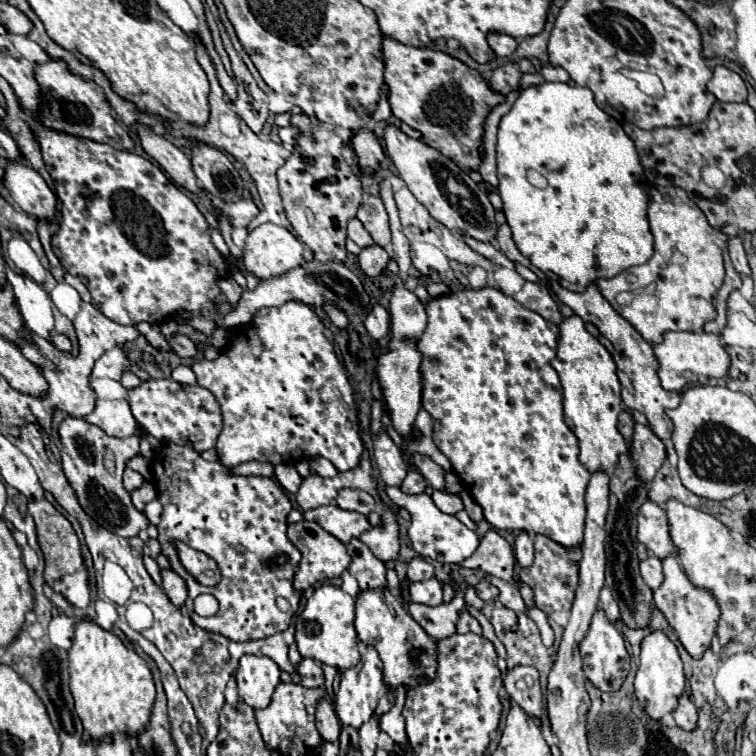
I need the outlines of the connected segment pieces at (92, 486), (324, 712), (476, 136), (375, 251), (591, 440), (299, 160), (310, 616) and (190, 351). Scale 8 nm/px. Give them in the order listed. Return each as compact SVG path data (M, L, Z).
M66 418L60 424L60 442L62 442L62 468L64 476L74 488L80 506L84 512L98 522L102 528L122 536L122 538L134 538L140 530L148 528L148 518L134 508L128 490L122 484L122 472L126 468L126 462L140 454L140 438L135 434L130 438L112 438L104 434L98 426L88 424L80 418Z
M326 700L318 702L316 728L318 728L320 736L322 736L322 740L326 740L326 742L338 742L342 726L340 726L340 720L338 720L334 708Z
M392 38L382 40L382 58L384 58L384 84L388 86L388 104L392 108L392 114L408 124L410 128L418 130L422 134L422 142L446 158L450 158L458 168L464 172L478 170L482 162L480 146L484 140L484 126L490 110L504 102L504 94L492 90L490 82L482 78L482 74L474 68L468 68L458 58L430 48L414 48L404 46Z
M372 246L372 248L364 248L358 256L358 262L360 262L360 268L366 276L370 278L376 278L384 268L386 268L386 262L388 262L388 252L382 248L382 246Z
M580 316L564 318L558 326L558 354L552 368L558 372L564 388L564 418L580 444L580 462L590 474L616 468L620 454L626 452L626 440L618 432L618 414L622 412L620 382L610 352L586 330Z
M294 110L292 126L298 126L302 134L298 136L298 144L292 156L278 170L284 212L298 238L312 252L326 252L336 262L344 262L348 258L346 222L356 216L356 210L362 202L360 180L342 156L344 142L338 136L324 132L316 120L308 118L300 110Z
M332 584L316 588L296 618L296 644L302 658L318 660L338 668L340 672L356 666L360 660L360 650L354 630L354 600Z
M176 334L172 340L170 340L170 346L172 346L172 350L180 356L180 358L194 358L196 356L196 344L188 338L188 336L184 336L184 334Z

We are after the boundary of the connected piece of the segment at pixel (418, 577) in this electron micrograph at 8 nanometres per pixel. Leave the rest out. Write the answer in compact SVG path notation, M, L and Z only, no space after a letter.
M416 556L408 562L408 580L410 582L422 582L422 580L430 580L434 576L434 566L428 564L424 558Z

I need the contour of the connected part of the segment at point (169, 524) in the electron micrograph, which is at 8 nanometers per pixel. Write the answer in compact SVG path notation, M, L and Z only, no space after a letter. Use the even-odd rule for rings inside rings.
M164 442L154 450L152 456L152 472L156 480L158 500L162 504L162 520L158 524L158 542L162 546L162 554L170 560L172 570L184 578L188 588L188 600L186 608L192 618L192 622L208 632L216 632L226 636L232 642L248 642L248 640L262 640L278 632L286 632L290 626L290 620L294 616L294 608L300 606L300 592L294 588L292 580L298 572L300 564L300 550L292 546L292 542L286 538L288 528L288 514L292 510L290 498L286 496L284 488L274 478L266 476L240 476L232 474L230 466L224 466L222 462L206 462L196 450L190 446L176 446L172 442ZM172 540L182 540L194 550L200 550L216 560L220 568L220 582L212 588L200 586L180 564L178 554L172 546ZM276 554L288 554L286 566L280 568L266 568L266 560L272 560ZM198 594L212 594L220 602L220 610L216 616L202 618L192 610L192 602ZM278 598L286 598L290 602L290 610L280 610Z

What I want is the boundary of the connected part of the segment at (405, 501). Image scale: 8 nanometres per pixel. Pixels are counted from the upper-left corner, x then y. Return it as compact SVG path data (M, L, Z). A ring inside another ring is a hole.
M386 488L386 492L394 504L398 504L400 508L410 512L412 524L408 528L408 536L410 536L410 542L412 542L412 548L416 550L416 554L430 558L430 560L438 560L442 564L460 564L462 560L472 556L474 550L478 548L476 532L468 530L456 516L442 514L434 506L434 502L428 494L406 494L400 488Z

